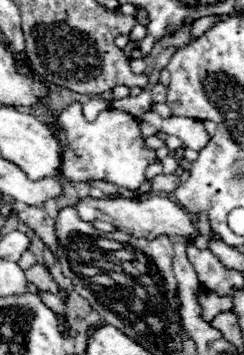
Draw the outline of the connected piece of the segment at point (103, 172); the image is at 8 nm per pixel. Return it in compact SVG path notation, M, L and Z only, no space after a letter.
M72 102L58 118L56 122L60 124L60 138L64 142L64 162L60 164L60 180L68 180L68 182L96 182L96 180L106 180L112 184L118 184L122 188L128 190L136 190L144 180L144 170L148 164L154 162L154 152L146 150L142 146L142 134L138 128L136 118L132 118L126 112L118 112L118 110L102 110L98 114L98 118L94 122L88 122L82 114L82 106L78 102Z

